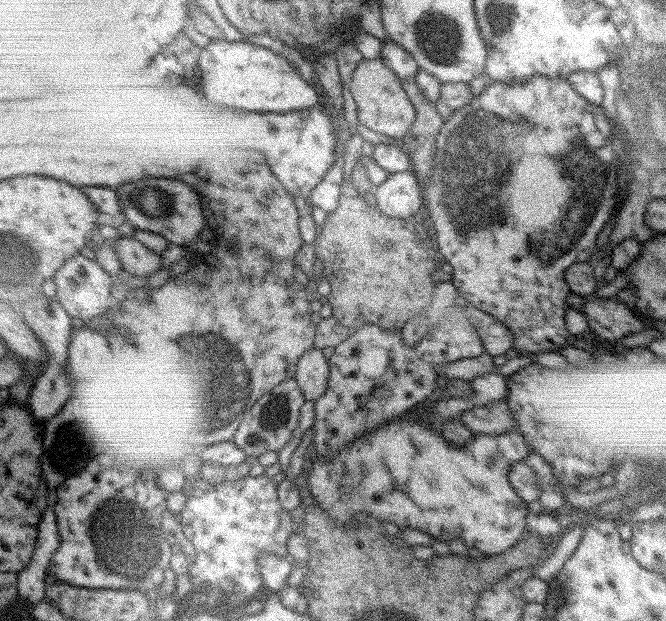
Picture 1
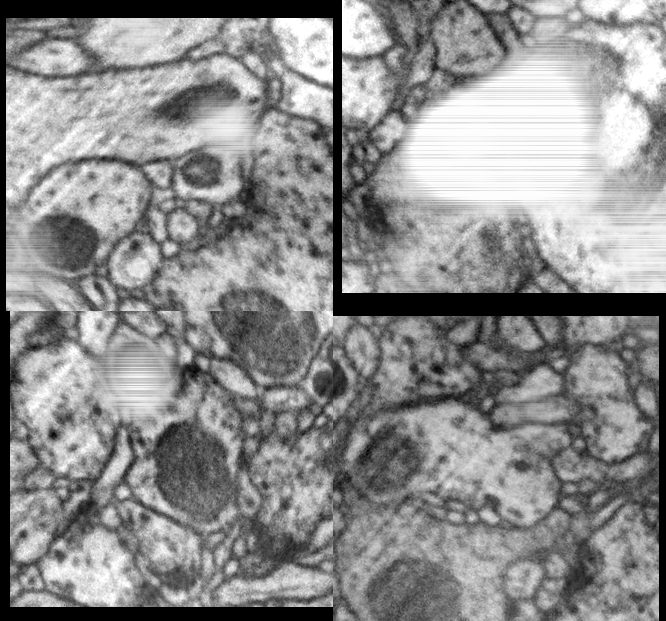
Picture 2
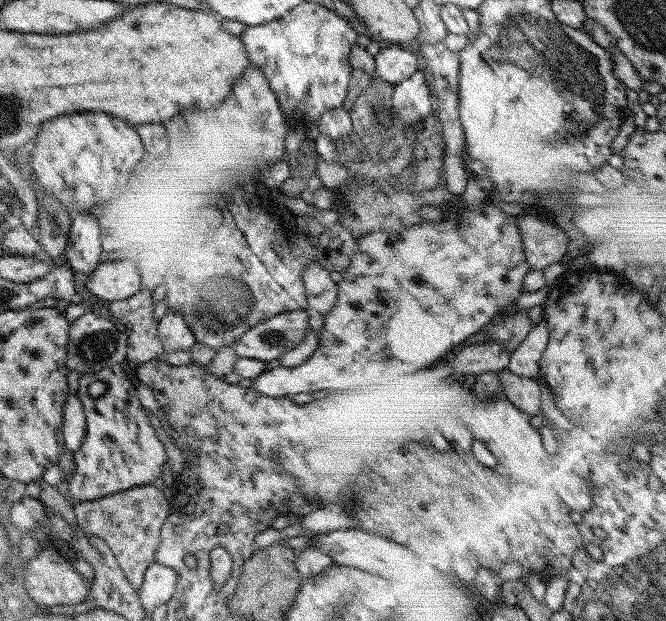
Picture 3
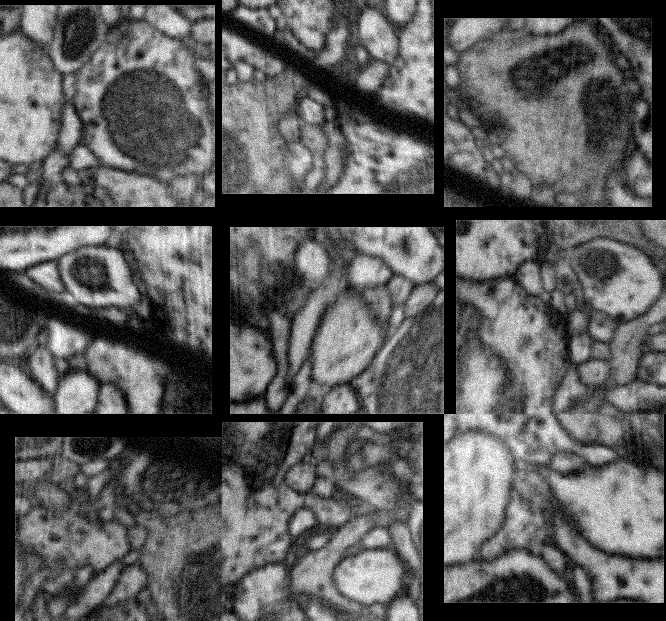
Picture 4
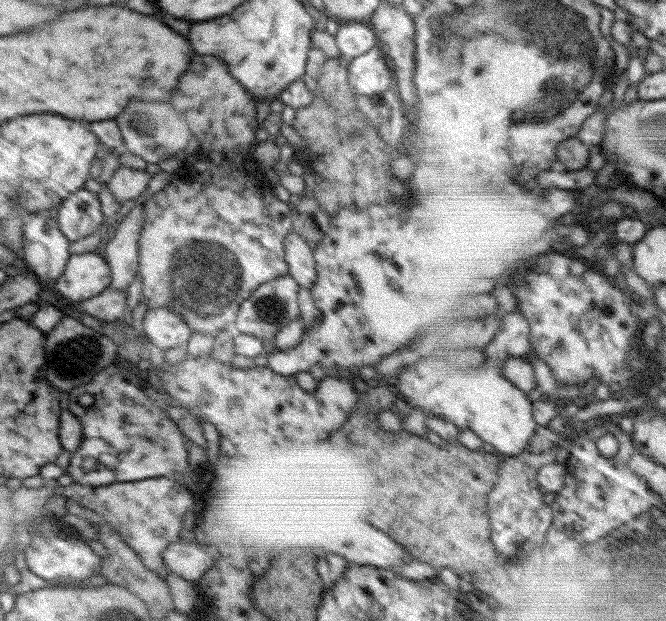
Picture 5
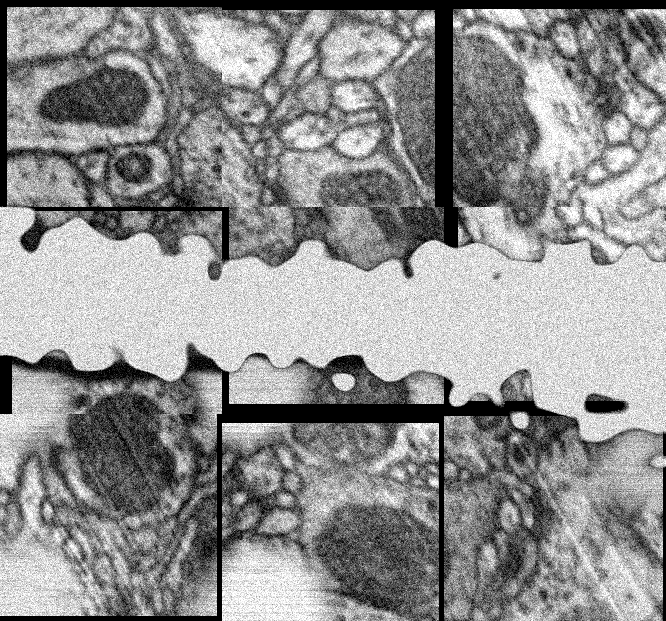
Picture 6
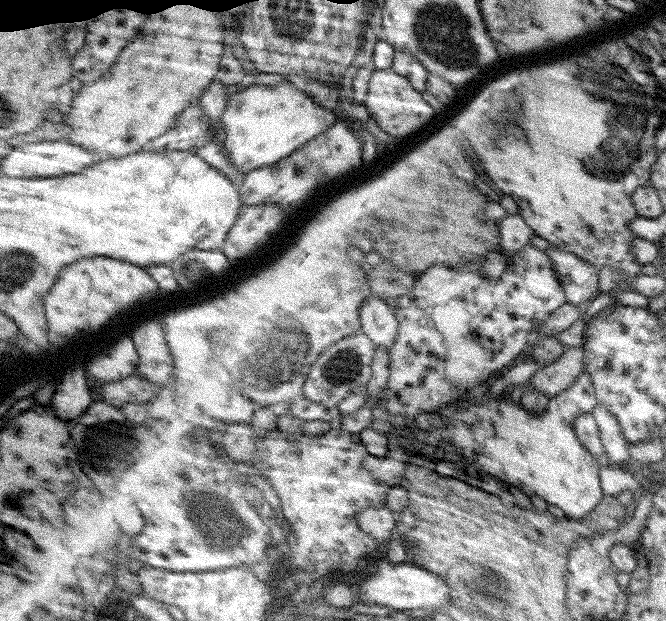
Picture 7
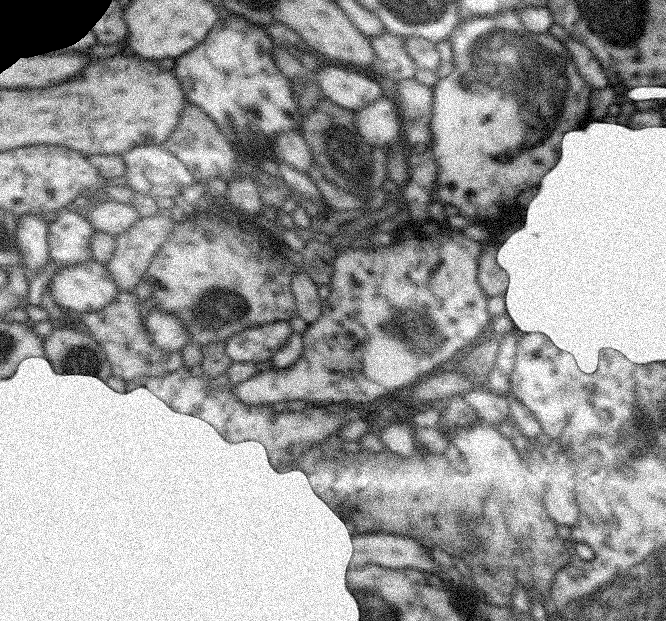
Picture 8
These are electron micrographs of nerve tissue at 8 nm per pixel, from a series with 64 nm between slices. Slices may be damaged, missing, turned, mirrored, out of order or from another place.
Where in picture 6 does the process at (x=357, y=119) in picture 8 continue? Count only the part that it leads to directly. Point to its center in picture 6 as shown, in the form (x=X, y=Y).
(x=356, y=141)

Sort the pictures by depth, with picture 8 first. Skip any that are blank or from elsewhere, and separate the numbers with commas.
8, 3, 5, 7, 1, 2, 4, 6

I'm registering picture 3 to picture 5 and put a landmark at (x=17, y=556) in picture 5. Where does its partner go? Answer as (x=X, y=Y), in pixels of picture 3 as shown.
(x=15, y=580)

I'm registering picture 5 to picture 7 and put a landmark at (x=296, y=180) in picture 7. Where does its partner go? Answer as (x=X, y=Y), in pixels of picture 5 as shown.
(x=241, y=35)

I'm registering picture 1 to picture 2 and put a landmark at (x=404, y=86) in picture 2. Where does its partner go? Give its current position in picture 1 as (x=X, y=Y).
(x=337, y=142)

